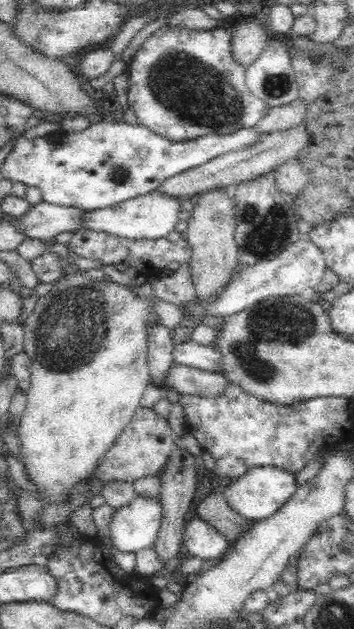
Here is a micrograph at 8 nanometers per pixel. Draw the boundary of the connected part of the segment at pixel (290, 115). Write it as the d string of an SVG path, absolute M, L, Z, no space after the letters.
M298 98L292 103L270 108L255 128L261 133L269 134L274 131L284 131L305 123L310 103Z

